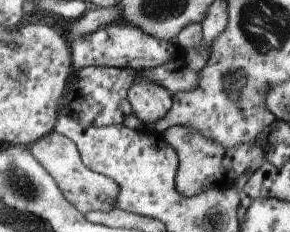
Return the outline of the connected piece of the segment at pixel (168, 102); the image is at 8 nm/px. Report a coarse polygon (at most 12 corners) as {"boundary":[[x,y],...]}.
{"boundary":[[147,78],[135,80],[128,101],[144,127],[165,119],[173,94]]}

